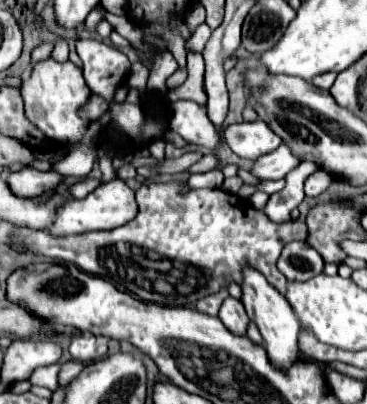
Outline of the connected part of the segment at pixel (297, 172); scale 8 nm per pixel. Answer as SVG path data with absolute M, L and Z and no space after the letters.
M300 161L298 167L294 167L286 175L286 187L282 191L272 194L264 207L264 213L268 215L268 219L272 219L274 223L292 221L292 217L290 217L292 209L296 209L304 199L304 179L314 171L318 171L318 167L314 163Z

